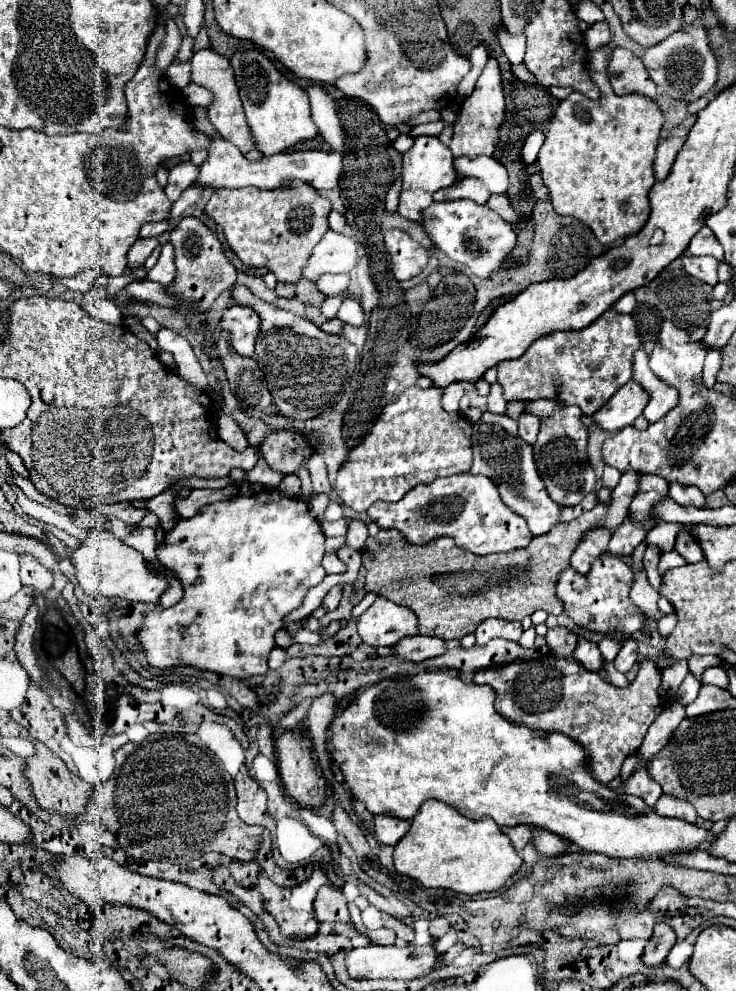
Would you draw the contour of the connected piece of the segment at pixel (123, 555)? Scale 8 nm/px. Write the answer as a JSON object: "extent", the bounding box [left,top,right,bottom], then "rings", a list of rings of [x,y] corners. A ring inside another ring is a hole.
{"extent":[72,527,166,603],"rings":[[[94,527],[80,541],[80,547],[72,553],[72,563],[76,567],[76,579],[80,587],[96,591],[96,597],[104,599],[126,599],[126,601],[142,601],[142,603],[158,603],[160,595],[166,589],[166,581],[152,575],[146,569],[146,559],[140,551],[124,545],[120,539],[112,537],[108,529]]]}

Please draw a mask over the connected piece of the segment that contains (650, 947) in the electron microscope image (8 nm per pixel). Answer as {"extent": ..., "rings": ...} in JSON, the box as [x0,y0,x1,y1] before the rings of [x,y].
{"extent":[642,923,676,967],"rings":[[[664,923],[656,925],[654,935],[652,935],[652,939],[646,941],[646,947],[642,953],[644,965],[652,965],[652,967],[662,965],[666,961],[670,949],[674,947],[674,943],[676,943],[676,933]]]}

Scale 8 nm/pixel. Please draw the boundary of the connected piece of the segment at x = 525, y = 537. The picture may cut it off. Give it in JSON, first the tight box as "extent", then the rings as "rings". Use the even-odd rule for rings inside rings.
{"extent":[366,473,532,555],"rings":[[[460,473],[440,477],[430,485],[414,487],[398,503],[374,503],[366,513],[380,529],[398,529],[414,545],[426,545],[438,537],[452,537],[458,547],[474,555],[490,555],[524,549],[532,541],[526,521],[502,503],[498,487],[484,475]]]}

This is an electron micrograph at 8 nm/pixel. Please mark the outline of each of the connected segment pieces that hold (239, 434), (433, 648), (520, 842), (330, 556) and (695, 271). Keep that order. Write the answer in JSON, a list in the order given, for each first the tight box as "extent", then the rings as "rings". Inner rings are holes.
[{"extent":[216,413,248,451],"rings":[[[220,413],[216,433],[224,443],[228,443],[236,451],[244,451],[248,447],[248,441],[246,441],[246,435],[244,435],[242,427],[226,413]]]},{"extent":[394,635,446,663],"rings":[[[414,635],[414,637],[406,637],[400,639],[394,645],[394,655],[402,661],[412,661],[412,663],[420,663],[424,659],[442,655],[446,651],[446,645],[442,639],[438,637],[422,637],[422,635]]]},{"extent":[500,825,532,851],"rings":[[[518,825],[518,827],[500,827],[502,831],[506,831],[506,835],[510,837],[512,845],[516,851],[522,851],[530,839],[532,839],[532,827],[526,827],[526,825]]]},{"extent":[322,553,346,573],"rings":[[[326,553],[322,559],[322,567],[326,573],[344,573],[346,565],[336,557],[336,553]]]},{"extent":[682,255,718,285],"rings":[[[682,255],[682,261],[684,261],[684,269],[692,277],[696,277],[696,279],[708,283],[708,285],[718,283],[718,273],[716,273],[718,271],[718,261],[714,257],[688,257],[688,255]]]}]

